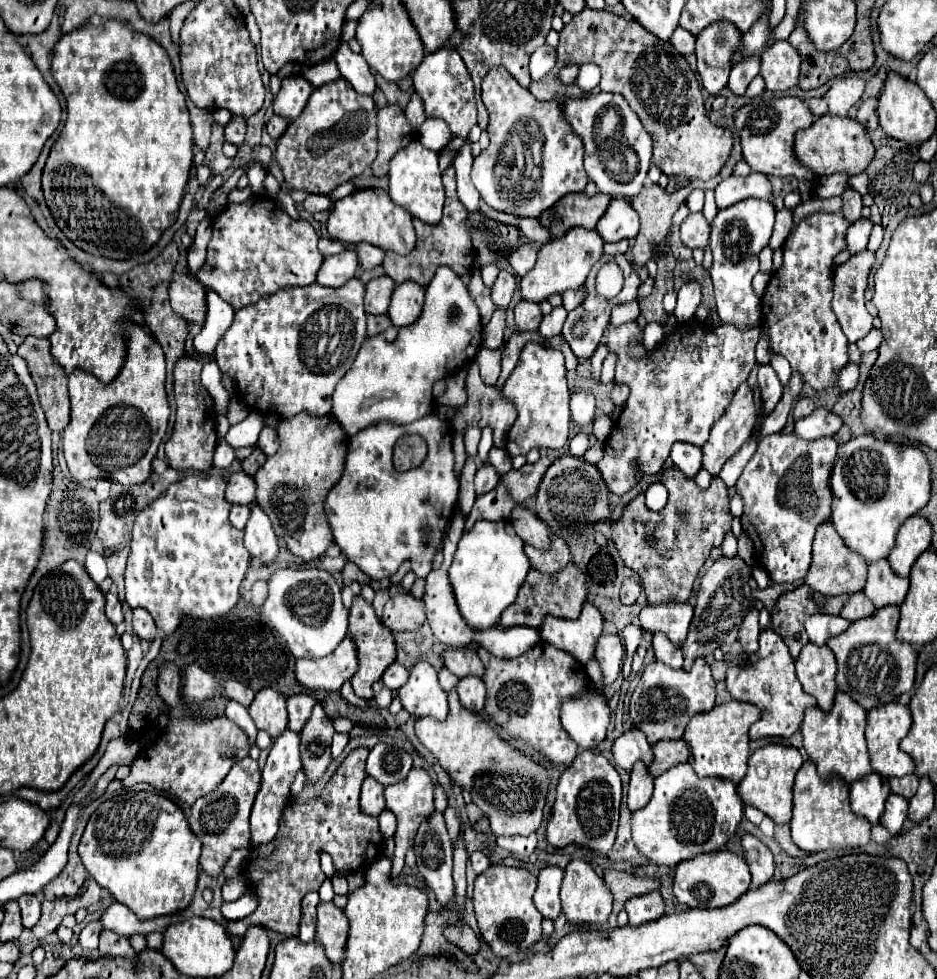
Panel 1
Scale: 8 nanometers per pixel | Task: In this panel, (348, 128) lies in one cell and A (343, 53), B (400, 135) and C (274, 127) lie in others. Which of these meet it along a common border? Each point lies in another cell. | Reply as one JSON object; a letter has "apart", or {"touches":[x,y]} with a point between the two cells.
{"A":{"touches":[354,88]},"B":{"touches":[376,138]},"C":{"touches":[284,130]}}

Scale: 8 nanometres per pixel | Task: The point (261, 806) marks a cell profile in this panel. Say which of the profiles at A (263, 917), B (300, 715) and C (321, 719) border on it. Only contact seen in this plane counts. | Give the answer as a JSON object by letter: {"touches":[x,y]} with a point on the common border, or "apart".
{"A":{"touches":[277,829]},"B":{"touches":[292,730]},"C":{"touches":[299,751]}}

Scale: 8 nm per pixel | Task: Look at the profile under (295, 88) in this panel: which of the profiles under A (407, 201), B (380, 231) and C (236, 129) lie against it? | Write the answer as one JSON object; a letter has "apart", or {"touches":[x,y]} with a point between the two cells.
{"A":"apart","B":"apart","C":"apart"}

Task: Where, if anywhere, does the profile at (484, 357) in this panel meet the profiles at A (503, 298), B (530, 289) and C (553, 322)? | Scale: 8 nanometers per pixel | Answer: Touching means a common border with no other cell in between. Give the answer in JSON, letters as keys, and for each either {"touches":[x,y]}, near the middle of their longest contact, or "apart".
{"A":"apart","B":"apart","C":"apart"}

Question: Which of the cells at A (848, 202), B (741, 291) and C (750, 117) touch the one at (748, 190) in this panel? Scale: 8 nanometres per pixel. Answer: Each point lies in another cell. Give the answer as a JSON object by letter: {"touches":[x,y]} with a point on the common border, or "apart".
{"A":"apart","B":{"touches":[743,199]},"C":{"touches":[760,172]}}

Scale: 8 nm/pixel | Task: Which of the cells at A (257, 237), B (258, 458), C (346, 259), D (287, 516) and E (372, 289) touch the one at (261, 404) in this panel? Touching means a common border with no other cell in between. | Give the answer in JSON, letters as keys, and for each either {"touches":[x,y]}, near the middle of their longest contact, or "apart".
{"A":{"touches":[273,293]},"B":"apart","C":{"touches":[335,287]},"D":{"touches":[305,412]},"E":{"touches":[363,300]}}

